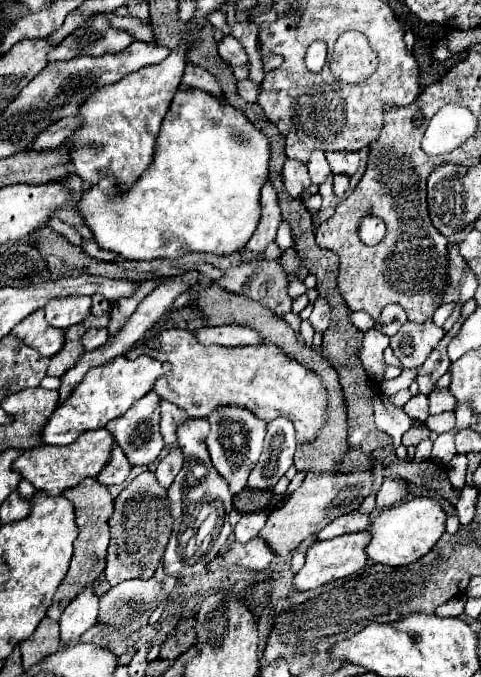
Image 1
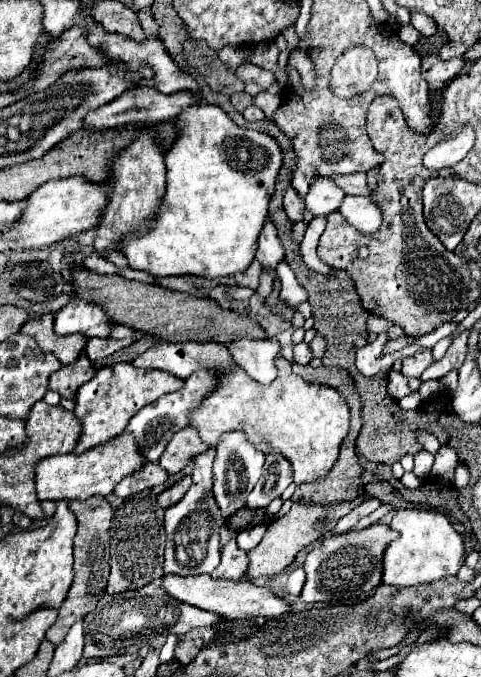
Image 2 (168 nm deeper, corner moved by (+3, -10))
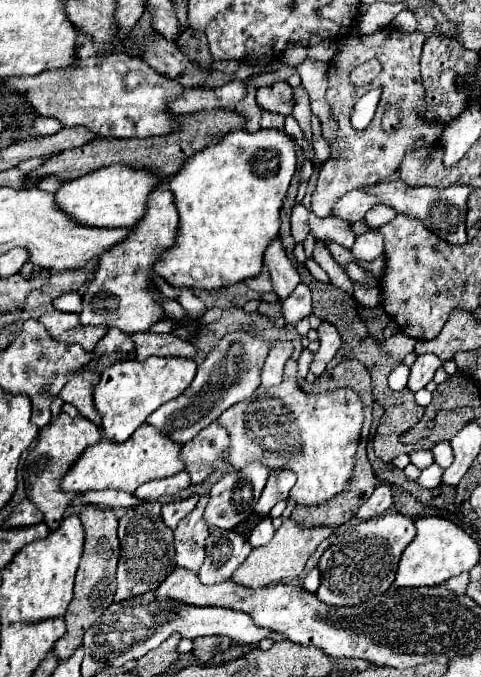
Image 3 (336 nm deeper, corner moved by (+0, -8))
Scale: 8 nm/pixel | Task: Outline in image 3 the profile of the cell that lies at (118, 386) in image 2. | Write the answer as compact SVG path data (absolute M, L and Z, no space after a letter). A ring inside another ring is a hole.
M152 356L144 362L126 360L104 370L98 386L94 388L94 406L102 416L104 438L126 442L132 432L146 422L146 418L164 402L178 398L194 380L198 364L190 358L158 358Z

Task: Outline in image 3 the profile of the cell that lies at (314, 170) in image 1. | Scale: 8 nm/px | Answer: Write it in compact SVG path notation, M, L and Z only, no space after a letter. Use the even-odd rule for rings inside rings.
M352 190L352 192L344 194L344 198L340 198L340 202L336 202L332 214L340 216L342 220L346 220L346 222L352 224L352 222L362 220L364 214L366 214L372 206L376 206L376 204L380 204L380 202L382 202L382 200L380 200L378 196L372 196L372 194L364 192L364 190Z

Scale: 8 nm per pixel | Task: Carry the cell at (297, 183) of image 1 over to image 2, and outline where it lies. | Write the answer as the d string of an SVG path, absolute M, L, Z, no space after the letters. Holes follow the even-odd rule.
M289 186L285 190L285 196L283 196L283 206L285 206L285 212L289 216L291 222L299 222L303 220L303 210L305 210L305 200L297 194L297 190L293 186Z

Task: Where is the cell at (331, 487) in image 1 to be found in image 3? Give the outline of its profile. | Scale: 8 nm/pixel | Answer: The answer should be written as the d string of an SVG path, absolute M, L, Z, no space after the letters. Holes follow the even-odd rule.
M286 518L284 524L276 530L272 542L266 544L264 548L254 548L252 554L238 566L236 574L232 574L230 580L234 584L246 586L246 588L264 588L264 586L270 586L270 584L286 582L288 578L296 578L304 570L306 560L310 558L310 554L330 534L332 534L332 530L320 530L320 528L316 528L316 530L300 530L296 526L296 522L292 522L290 518Z

